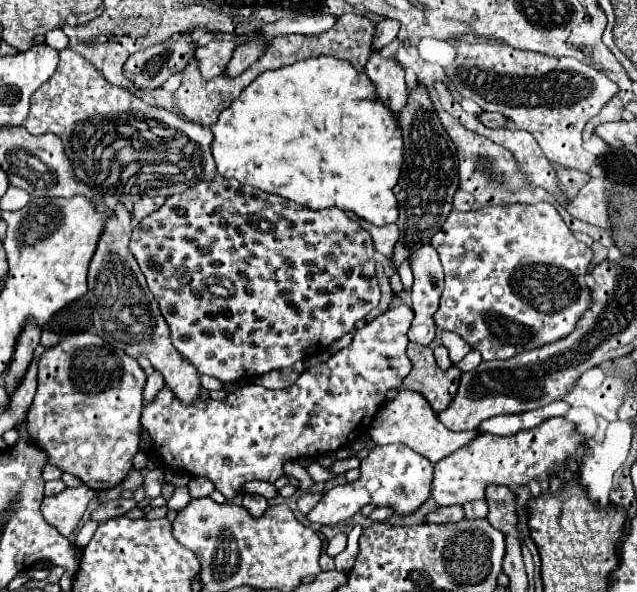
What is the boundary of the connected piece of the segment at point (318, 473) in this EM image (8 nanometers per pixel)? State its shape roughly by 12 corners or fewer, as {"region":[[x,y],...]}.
{"region":[[316,459],[307,472],[315,482],[326,482],[335,475],[323,469]]}

